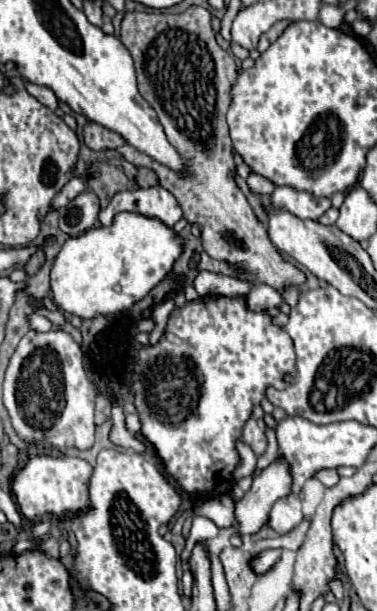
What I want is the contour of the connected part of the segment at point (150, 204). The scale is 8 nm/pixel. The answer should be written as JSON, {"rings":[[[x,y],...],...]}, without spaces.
{"rings":[[[160,185],[150,187],[150,189],[120,191],[118,195],[112,197],[108,207],[100,211],[98,221],[102,225],[110,225],[114,215],[120,211],[134,211],[146,217],[158,217],[170,227],[174,227],[174,223],[182,217],[182,209],[178,201],[174,199],[174,195],[170,195],[170,191],[166,191]]]}

